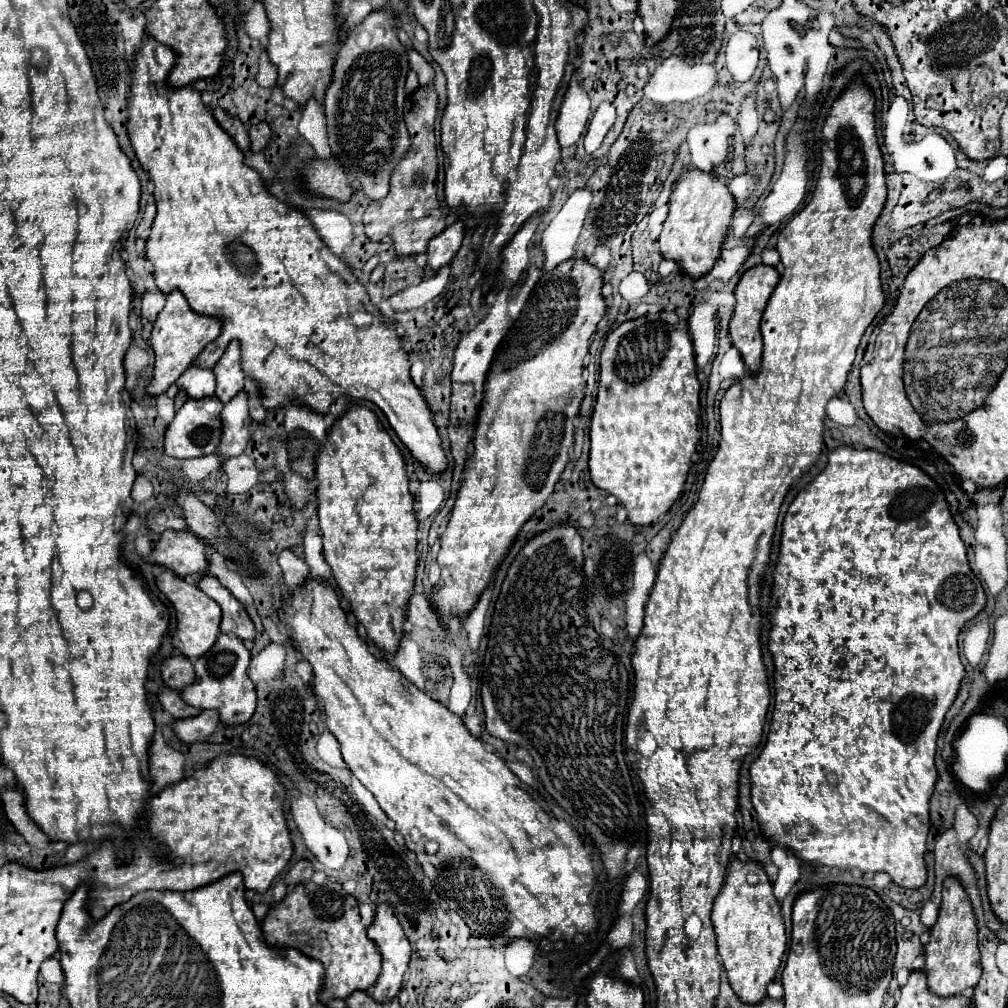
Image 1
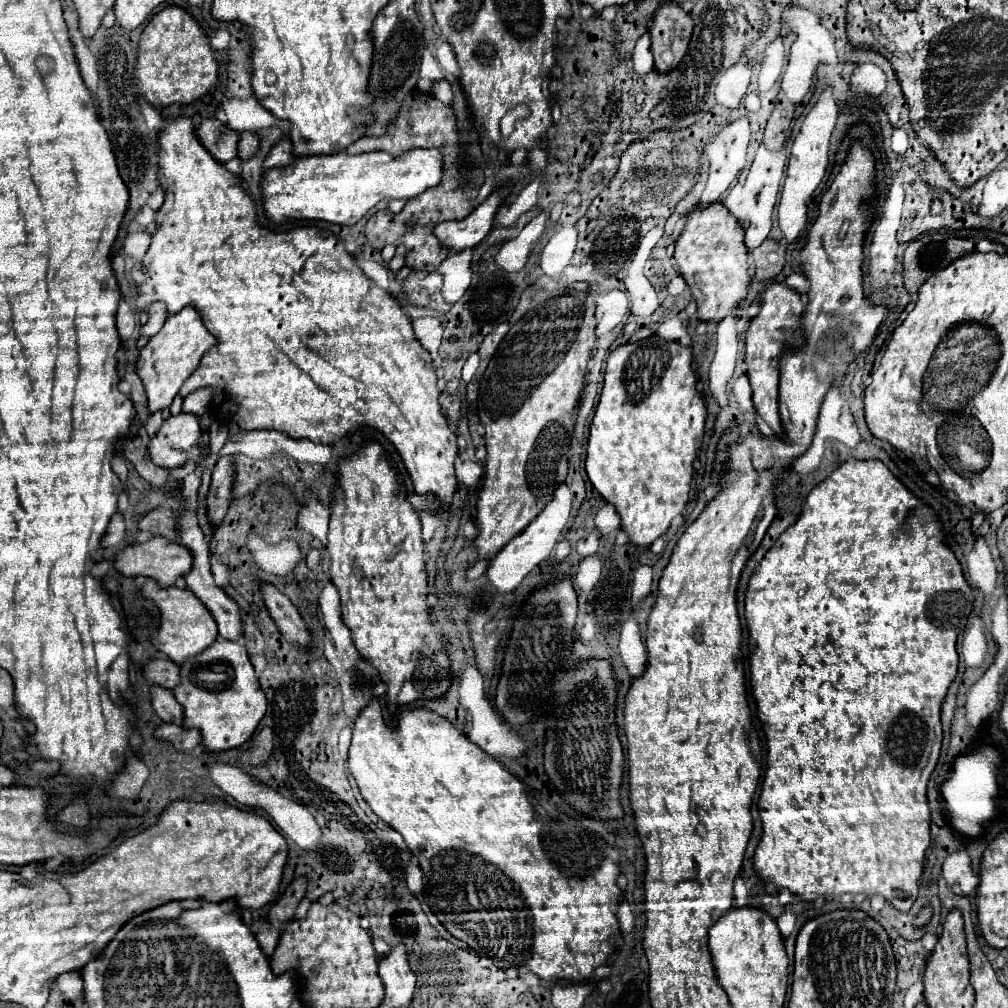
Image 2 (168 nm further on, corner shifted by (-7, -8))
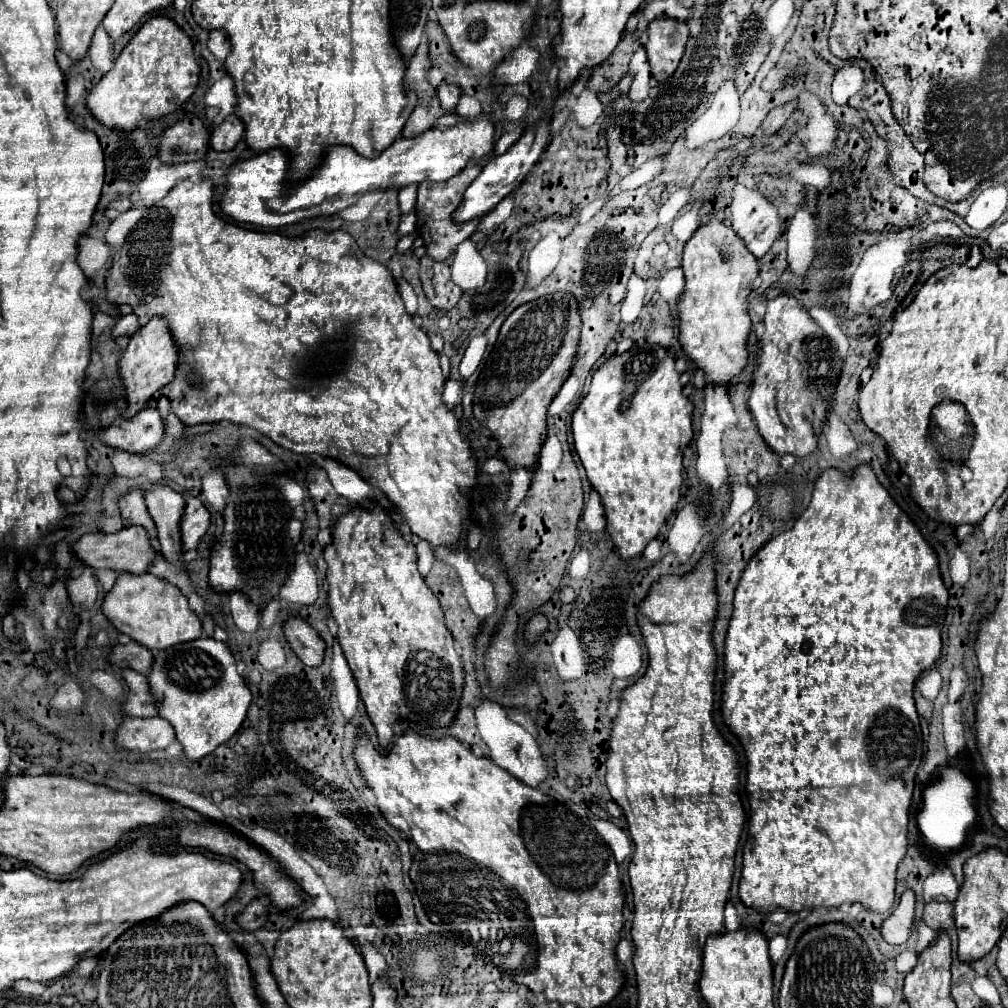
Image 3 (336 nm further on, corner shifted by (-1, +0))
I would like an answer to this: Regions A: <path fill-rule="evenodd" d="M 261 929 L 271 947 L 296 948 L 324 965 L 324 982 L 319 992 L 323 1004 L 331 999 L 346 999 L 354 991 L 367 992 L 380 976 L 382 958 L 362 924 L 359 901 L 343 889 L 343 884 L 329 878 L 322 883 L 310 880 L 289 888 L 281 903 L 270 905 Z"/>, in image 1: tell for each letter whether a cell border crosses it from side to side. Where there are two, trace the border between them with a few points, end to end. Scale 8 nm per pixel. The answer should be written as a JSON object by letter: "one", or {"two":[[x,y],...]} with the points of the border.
{"A":"one"}

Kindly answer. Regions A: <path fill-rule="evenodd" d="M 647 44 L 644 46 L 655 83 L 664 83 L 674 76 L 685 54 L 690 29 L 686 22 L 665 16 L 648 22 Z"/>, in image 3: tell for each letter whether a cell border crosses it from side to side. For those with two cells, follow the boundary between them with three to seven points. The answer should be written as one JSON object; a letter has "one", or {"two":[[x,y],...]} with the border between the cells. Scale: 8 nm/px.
{"A":"one"}

